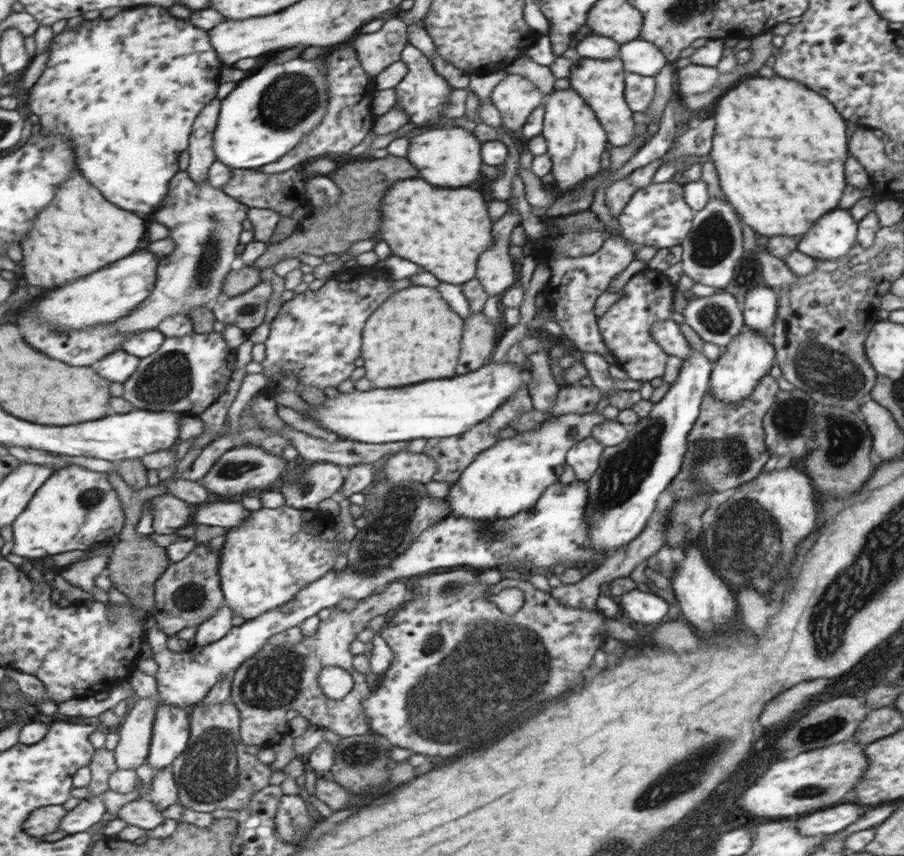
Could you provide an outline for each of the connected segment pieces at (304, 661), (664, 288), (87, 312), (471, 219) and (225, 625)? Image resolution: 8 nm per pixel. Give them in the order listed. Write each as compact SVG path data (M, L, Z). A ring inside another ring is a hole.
M395 580L389 582L381 593L370 595L361 601L357 601L355 607L351 611L341 611L332 608L331 616L327 620L320 620L317 630L311 636L303 636L303 640L295 646L275 646L267 644L261 652L257 652L253 658L245 660L237 672L233 674L234 680L232 684L232 700L236 702L237 708L240 709L241 724L240 734L244 743L249 746L259 746L261 748L269 748L279 744L283 737L290 734L290 722L287 718L289 710L296 710L304 715L311 725L325 726L328 731L342 737L362 736L370 732L367 717L363 715L361 709L361 700L365 700L369 696L370 690L367 689L365 674L357 672L351 666L351 658L353 655L349 653L349 644L355 640L355 636L364 629L365 625L374 616L385 615L388 617L395 608L405 601L411 599L412 593L405 588L404 581ZM329 666L338 666L349 672L353 681L349 694L341 700L332 699L325 694L321 684L319 684L319 674L329 668Z
M644 268L633 274L625 285L621 288L619 298L609 308L605 309L605 313L597 319L601 336L605 348L616 359L617 365L621 367L627 374L627 378L631 380L650 381L651 379L661 378L664 373L667 356L669 355L652 339L652 327L656 322L669 320L671 318L671 310L673 310L673 286L665 278L661 271L655 269Z
M145 247L117 264L105 266L93 276L75 280L65 288L57 288L37 300L37 312L55 322L59 329L83 329L101 323L117 322L136 310L155 290L160 270L160 257Z
M419 178L393 182L379 202L379 231L376 240L385 241L391 255L417 264L439 282L463 284L476 278L476 263L492 247L495 236L485 200L467 188L435 188Z
M229 605L221 607L219 611L215 612L209 620L206 620L199 629L197 634L190 642L192 648L203 648L207 644L221 640L233 626L233 616L235 612L231 610Z

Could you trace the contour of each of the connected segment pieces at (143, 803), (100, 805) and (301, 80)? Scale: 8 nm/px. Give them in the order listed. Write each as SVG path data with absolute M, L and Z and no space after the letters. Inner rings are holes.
M137 798L117 810L117 818L139 828L153 830L165 822L165 816L149 798Z
M99 796L88 797L68 812L68 815L61 820L59 829L69 835L88 834L91 826L103 822L103 816L107 814L105 802Z
M303 56L277 62L271 60L267 68L247 78L237 86L225 100L221 108L219 126L215 131L215 152L217 160L225 166L241 169L260 169L271 162L277 162L285 154L289 154L299 142L311 135L313 130L323 122L329 107L329 83L323 72L323 60L309 60Z

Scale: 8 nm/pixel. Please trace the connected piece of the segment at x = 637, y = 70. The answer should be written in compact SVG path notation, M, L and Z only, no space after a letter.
M640 38L621 44L618 57L623 61L624 72L641 76L655 76L667 64L659 48Z

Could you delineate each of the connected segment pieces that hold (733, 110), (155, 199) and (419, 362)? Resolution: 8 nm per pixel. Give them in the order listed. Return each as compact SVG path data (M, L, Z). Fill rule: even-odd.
M756 75L740 78L715 101L710 113L714 121L711 148L706 159L714 165L725 200L760 241L773 236L799 239L824 215L835 211L845 188L845 120L825 97L797 80Z
M159 6L123 10L115 18L104 18L97 15L90 20L83 21L74 29L76 30L65 29L59 35L53 36L47 46L47 49L50 48L49 59L42 75L29 90L29 109L47 131L53 135L63 135L63 137L71 139L71 143L75 145L75 153L77 153L78 170L87 176L87 180L93 186L97 186L97 188L101 188L101 192L105 192L107 200L113 200L113 204L117 204L119 208L125 208L125 210L131 208L131 212L137 212L141 216L143 214L155 216L169 194L170 183L180 171L179 154L190 147L191 130L193 130L195 118L211 100L217 98L217 90L219 90L217 78L221 72L221 62L217 58L217 52L211 46L209 34L205 30L193 26L191 22L169 16L169 12Z
M411 285L393 292L369 315L365 348L361 348L364 376L375 388L397 388L424 380L451 378L457 366L464 322L441 300L435 288Z

